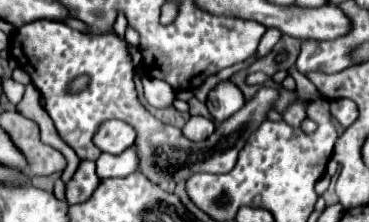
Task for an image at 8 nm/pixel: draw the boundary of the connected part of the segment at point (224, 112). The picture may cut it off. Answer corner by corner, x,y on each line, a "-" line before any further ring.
218,82
210,92
208,92
208,110
210,114
216,118
216,122
224,122
226,118
230,118
234,112
238,112
244,106
244,94
240,92
240,88
230,82

